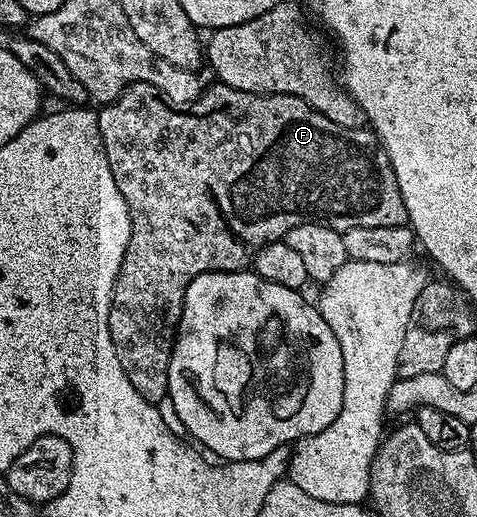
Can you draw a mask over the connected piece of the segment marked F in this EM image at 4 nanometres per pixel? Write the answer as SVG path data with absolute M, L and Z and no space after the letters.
M136 81L115 98L114 101L100 106L97 122L101 132L101 144L105 147L105 158L111 167L111 175L115 175L115 187L123 195L131 215L131 239L127 243L127 251L123 255L123 263L119 267L119 275L115 279L111 311L109 312L109 334L111 343L115 343L115 355L119 355L119 363L131 379L131 387L143 395L143 399L154 403L166 400L169 392L169 360L173 354L173 343L177 325L181 322L181 308L185 302L185 292L195 279L204 273L214 271L241 271L250 264L251 249L237 233L246 233L249 237L265 237L269 241L288 238L291 230L301 224L303 219L312 219L318 223L328 223L338 231L351 227L395 227L408 222L407 207L403 203L403 195L399 191L399 183L389 162L389 157L381 148L377 134L368 128L344 129L333 121L328 121L323 114L315 111L303 99L286 93L252 93L239 91L230 85L213 83L201 96L188 107L174 107L169 104L164 93L150 81Z

